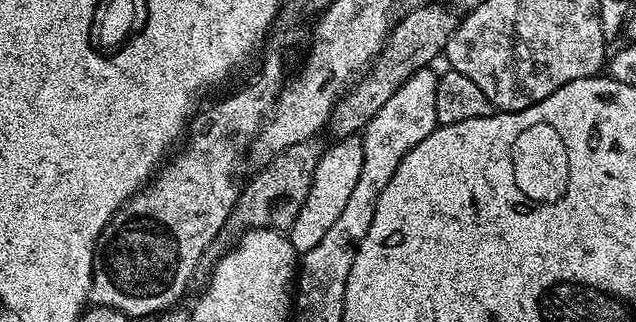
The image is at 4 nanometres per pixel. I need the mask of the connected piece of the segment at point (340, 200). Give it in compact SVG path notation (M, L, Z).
M342 137L335 145L329 145L322 151L319 165L312 174L311 188L295 222L288 231L289 241L299 254L311 250L331 230L331 225L339 218L340 211L347 206L355 185L359 182L363 170L363 146L361 138Z

